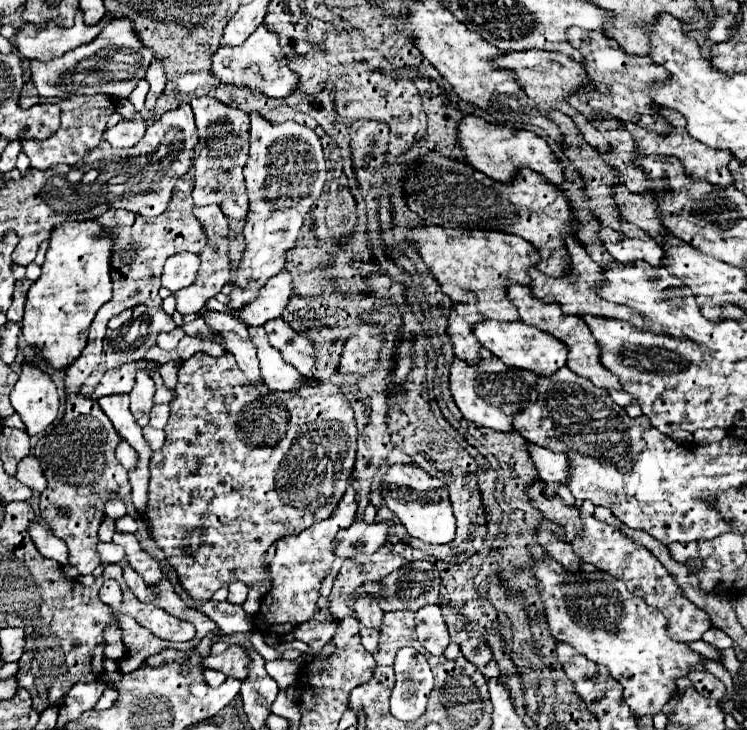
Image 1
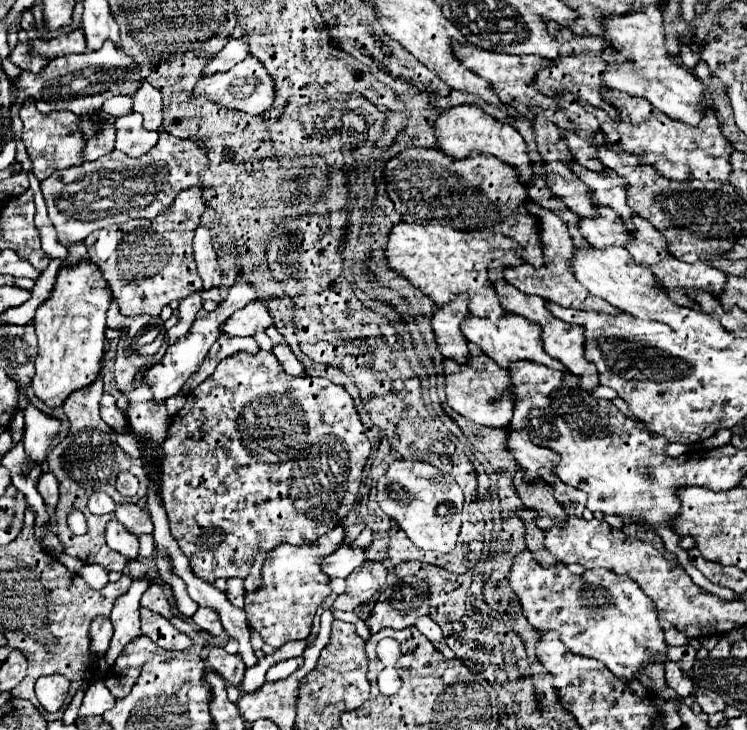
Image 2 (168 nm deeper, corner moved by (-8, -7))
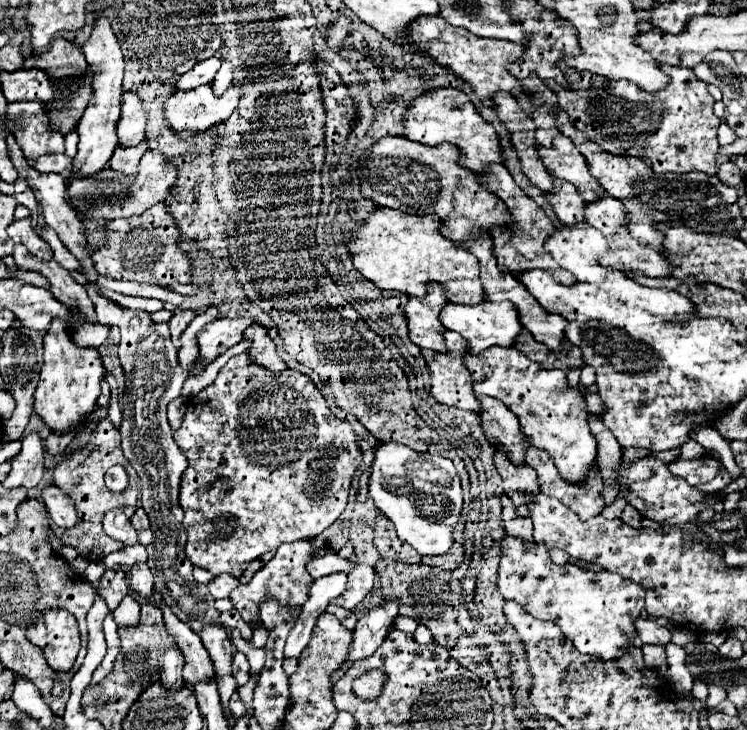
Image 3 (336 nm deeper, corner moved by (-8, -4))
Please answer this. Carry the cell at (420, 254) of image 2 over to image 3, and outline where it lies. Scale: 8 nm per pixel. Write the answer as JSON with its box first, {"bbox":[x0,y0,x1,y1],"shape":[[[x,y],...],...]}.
{"bbox":[349,208,485,304],"shape":[[[377,208],[363,226],[349,236],[349,252],[355,268],[375,286],[397,290],[409,296],[427,296],[429,282],[441,282],[447,288],[447,298],[457,304],[481,304],[485,292],[479,282],[479,260],[457,248],[441,234],[441,220],[435,216],[417,216],[401,210]]]}

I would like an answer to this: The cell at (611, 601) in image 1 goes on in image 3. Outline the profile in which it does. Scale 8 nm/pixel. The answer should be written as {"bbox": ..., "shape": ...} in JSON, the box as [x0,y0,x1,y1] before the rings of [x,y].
{"bbox":[497,536,645,662],"shape":[[[505,536],[503,540],[503,558],[497,574],[499,574],[497,586],[499,592],[505,596],[505,600],[517,602],[525,612],[529,612],[539,620],[549,620],[557,624],[581,654],[597,656],[603,662],[617,660],[627,652],[627,648],[637,638],[635,622],[641,616],[641,610],[645,608],[645,588],[641,588],[633,580],[627,580],[619,574],[609,574],[605,570],[581,568],[577,564],[557,566],[549,558],[547,548],[543,544],[523,542],[519,538],[509,538],[509,536]]]}

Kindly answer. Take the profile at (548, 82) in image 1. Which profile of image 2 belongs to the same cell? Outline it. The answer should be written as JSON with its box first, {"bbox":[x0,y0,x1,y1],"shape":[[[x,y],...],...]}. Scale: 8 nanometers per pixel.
{"bbox":[453,43,549,115],"shape":[[[453,43],[453,53],[469,71],[477,73],[493,85],[493,91],[501,99],[501,103],[517,109],[521,115],[525,115],[525,107],[539,105],[539,91],[533,83],[533,77],[549,65],[547,59],[541,59],[537,55],[501,55],[493,51],[481,51],[481,47],[475,47],[473,43]]]}

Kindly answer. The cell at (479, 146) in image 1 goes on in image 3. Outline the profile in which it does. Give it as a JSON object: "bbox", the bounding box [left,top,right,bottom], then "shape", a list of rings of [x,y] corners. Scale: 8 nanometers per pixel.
{"bbox":[403,88,505,172],"shape":[[[439,88],[419,96],[407,110],[403,136],[425,146],[439,146],[443,142],[455,144],[461,150],[461,164],[473,172],[485,172],[485,168],[491,164],[505,164],[503,148],[493,124],[483,120],[473,102],[461,90]]]}

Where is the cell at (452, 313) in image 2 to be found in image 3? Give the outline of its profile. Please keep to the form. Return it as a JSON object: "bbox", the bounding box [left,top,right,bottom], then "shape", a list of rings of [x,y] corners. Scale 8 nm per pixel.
{"bbox":[405,284,447,352],"shape":[[[435,284],[433,292],[425,298],[411,296],[405,306],[405,316],[409,322],[409,336],[419,348],[431,348],[437,352],[447,352],[445,346],[445,326],[439,320],[443,306],[447,304],[447,294],[443,284]]]}

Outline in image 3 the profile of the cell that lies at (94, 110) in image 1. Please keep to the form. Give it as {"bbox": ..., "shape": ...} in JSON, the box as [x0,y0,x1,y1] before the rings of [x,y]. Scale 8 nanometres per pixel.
{"bbox":[7,102,65,162],"shape":[[[13,102],[7,106],[7,128],[17,138],[25,158],[35,162],[43,154],[65,154],[65,136],[49,126],[49,112],[41,102]]]}

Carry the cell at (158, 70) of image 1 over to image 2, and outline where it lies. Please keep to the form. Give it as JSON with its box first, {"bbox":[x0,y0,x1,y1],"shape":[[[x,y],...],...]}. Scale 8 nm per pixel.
{"bbox":[133,83,163,131],"shape":[[[141,83],[137,93],[133,93],[133,113],[143,115],[143,127],[147,131],[157,131],[161,127],[161,107],[163,107],[163,97],[161,93],[151,87],[149,83]]]}

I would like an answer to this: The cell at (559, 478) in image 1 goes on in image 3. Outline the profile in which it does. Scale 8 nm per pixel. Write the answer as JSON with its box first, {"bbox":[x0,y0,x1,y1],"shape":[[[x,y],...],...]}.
{"bbox":[477,396,531,464],"shape":[[[477,396],[477,398],[483,404],[483,412],[479,414],[479,418],[489,442],[493,446],[503,448],[509,460],[513,460],[513,464],[525,464],[525,454],[531,444],[529,440],[525,440],[515,414],[509,412],[509,408],[505,408],[499,400],[487,396]]]}

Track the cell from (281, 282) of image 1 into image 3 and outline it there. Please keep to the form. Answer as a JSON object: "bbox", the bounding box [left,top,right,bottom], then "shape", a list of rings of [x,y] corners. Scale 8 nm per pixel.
{"bbox":[197,318,255,364],"shape":[[[221,318],[221,320],[215,320],[213,324],[207,324],[207,326],[197,334],[197,342],[201,344],[201,360],[197,360],[197,362],[209,364],[209,362],[215,360],[219,354],[223,354],[227,348],[231,348],[233,344],[241,342],[245,330],[247,330],[253,322],[255,322],[253,318]]]}

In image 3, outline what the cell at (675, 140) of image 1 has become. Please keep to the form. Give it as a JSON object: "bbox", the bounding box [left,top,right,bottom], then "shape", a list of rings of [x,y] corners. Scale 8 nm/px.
{"bbox":[547,62,721,176],"shape":[[[559,62],[559,68],[567,76],[569,88],[551,80],[547,82],[549,88],[557,92],[559,106],[569,114],[573,126],[583,130],[605,152],[645,158],[657,174],[691,170],[707,176],[717,174],[717,128],[721,120],[713,114],[715,100],[707,92],[707,84],[697,80],[693,70],[661,66],[669,72],[671,82],[657,96],[649,96],[649,92],[641,92],[641,88],[625,80],[605,80],[603,76],[569,68],[565,62]]]}

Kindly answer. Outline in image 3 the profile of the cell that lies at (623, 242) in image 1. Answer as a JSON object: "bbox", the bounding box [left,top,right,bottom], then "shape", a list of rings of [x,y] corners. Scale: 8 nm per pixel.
{"bbox":[547,178,587,226],"shape":[[[555,178],[555,190],[551,194],[547,194],[547,198],[549,198],[549,204],[553,206],[557,218],[565,226],[577,226],[577,224],[587,222],[585,220],[587,204],[583,202],[579,190],[573,184]]]}

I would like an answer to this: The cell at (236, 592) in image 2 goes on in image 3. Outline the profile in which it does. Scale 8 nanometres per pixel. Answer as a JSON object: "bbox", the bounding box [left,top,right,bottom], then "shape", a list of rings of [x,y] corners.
{"bbox":[209,574,239,600],"shape":[[[221,574],[221,576],[215,576],[215,578],[211,580],[209,592],[211,592],[211,596],[213,596],[215,600],[219,600],[219,598],[229,598],[231,590],[237,588],[237,586],[239,586],[239,580],[237,580],[235,576],[225,576],[225,574]]]}

